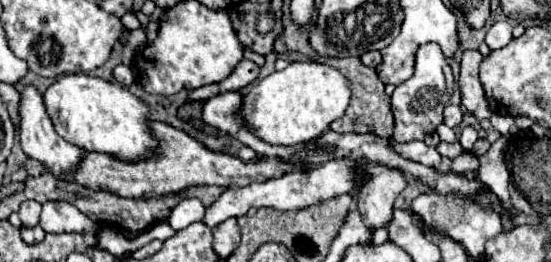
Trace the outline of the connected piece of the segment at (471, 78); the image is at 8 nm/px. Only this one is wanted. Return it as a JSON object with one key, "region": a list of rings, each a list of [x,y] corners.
{"region":[[[465,51],[463,61],[461,61],[461,77],[459,77],[459,87],[461,87],[461,97],[463,97],[463,107],[471,111],[477,119],[489,119],[491,109],[483,91],[483,85],[479,81],[479,65],[481,65],[481,53],[479,51]]]}

